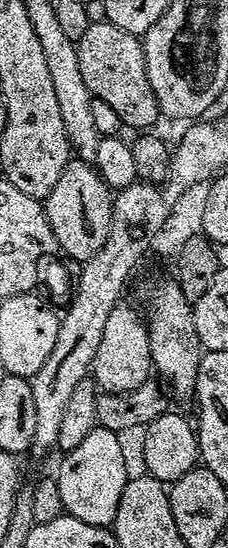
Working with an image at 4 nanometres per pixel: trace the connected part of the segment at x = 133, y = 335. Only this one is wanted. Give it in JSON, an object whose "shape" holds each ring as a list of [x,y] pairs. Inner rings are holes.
{"shape":[[[116,305],[108,312],[104,336],[100,336],[100,348],[96,348],[94,357],[93,381],[99,391],[108,394],[127,394],[152,378],[150,331],[146,329],[143,315],[126,305]]]}

